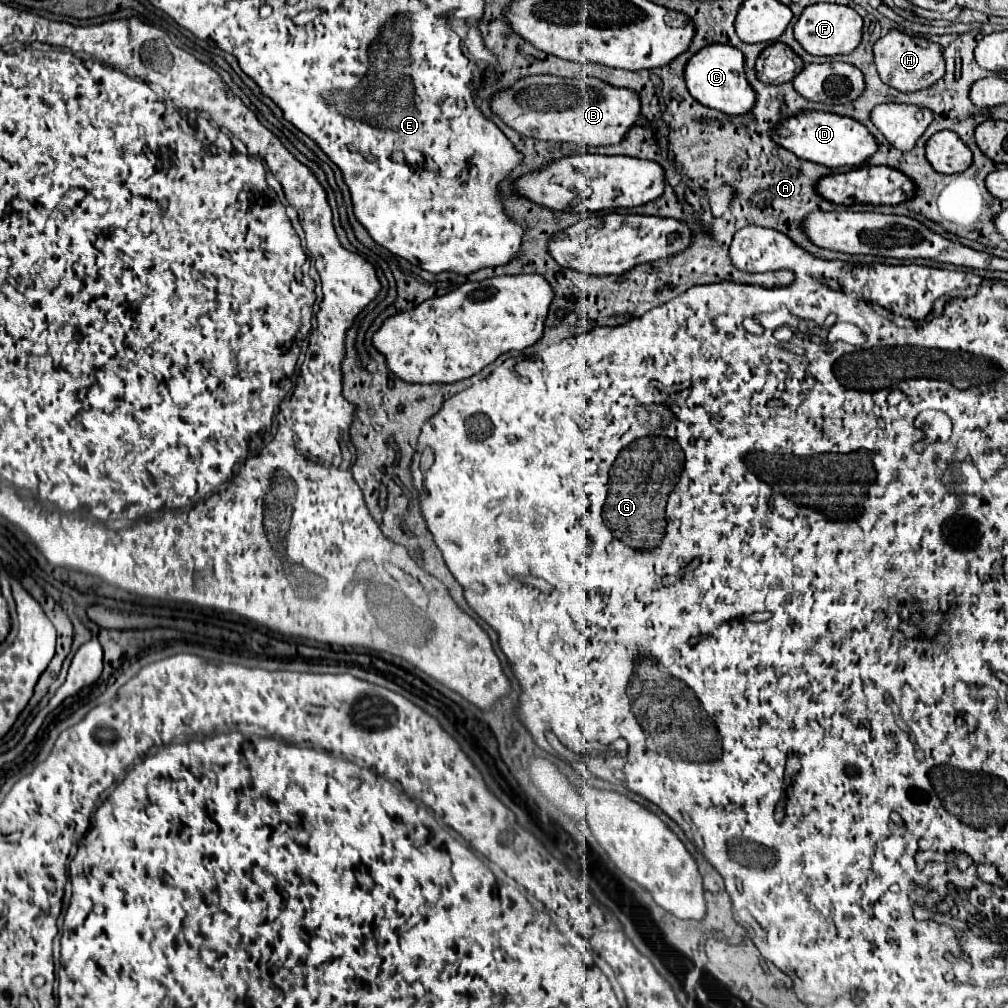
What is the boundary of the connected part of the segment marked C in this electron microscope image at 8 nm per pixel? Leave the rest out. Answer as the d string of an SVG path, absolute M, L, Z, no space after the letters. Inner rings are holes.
M710 44L700 48L684 68L688 92L704 106L726 114L744 114L754 106L754 90L744 76L744 54L728 44Z

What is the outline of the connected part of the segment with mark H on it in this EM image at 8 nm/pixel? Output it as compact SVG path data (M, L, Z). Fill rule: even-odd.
M890 30L874 44L874 62L882 82L900 92L918 92L936 84L944 76L942 48L928 38L908 36L900 30Z

